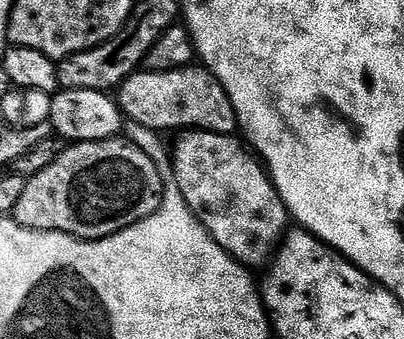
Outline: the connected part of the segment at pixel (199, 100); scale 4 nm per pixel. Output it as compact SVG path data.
M202 66L178 68L172 72L149 72L146 70L134 72L129 79L119 85L117 103L124 117L130 123L132 120L133 123L140 124L143 128L156 128L159 132L171 132L174 128L183 128L179 130L216 132L229 136L237 128L237 117L229 94L223 89L221 81Z

